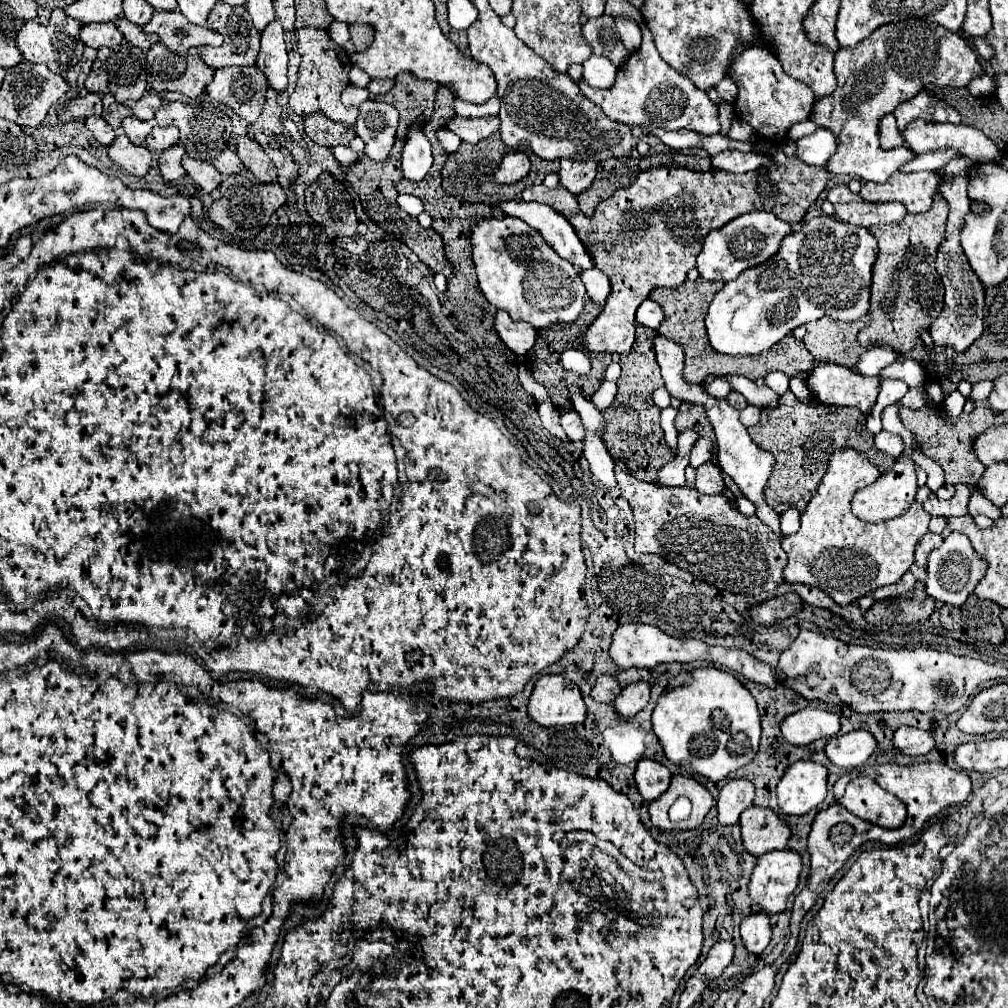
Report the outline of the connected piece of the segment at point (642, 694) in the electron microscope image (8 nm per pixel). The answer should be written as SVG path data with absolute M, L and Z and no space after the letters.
M633 682L621 690L621 694L613 700L613 706L621 718L631 718L639 710L643 710L647 702L649 702L649 684Z

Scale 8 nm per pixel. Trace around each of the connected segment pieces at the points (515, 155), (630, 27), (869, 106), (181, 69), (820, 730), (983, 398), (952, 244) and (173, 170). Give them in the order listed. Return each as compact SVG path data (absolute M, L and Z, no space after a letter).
M515 150L505 154L497 170L493 172L493 182L497 184L515 184L527 176L530 171L530 160L525 151Z
M615 18L615 22L625 48L629 52L635 52L641 46L641 28L635 26L635 22L627 22L625 18Z
M927 20L883 24L855 48L841 48L835 54L837 90L815 102L811 112L811 120L829 128L837 138L837 152L825 168L833 174L855 174L861 180L887 182L915 154L905 146L883 150L877 136L879 120L927 86L967 86L981 72L983 66L975 50L959 32Z
M157 42L147 52L147 86L151 90L177 90L187 98L197 98L211 80L213 70L201 60L199 48L175 54Z
M805 708L789 714L781 722L781 732L785 740L795 746L805 746L821 738L831 738L839 732L839 714L819 708Z
M983 380L983 382L979 382L979 384L973 386L971 394L965 400L967 402L973 402L973 404L977 404L977 402L981 404L981 402L987 402L989 392L991 392L991 380Z
M943 176L945 182L939 190L939 194L949 202L949 220L947 230L943 236L943 242L937 252L935 268L943 280L945 286L945 306L941 316L931 324L929 334L935 342L935 346L951 348L955 354L965 352L983 332L983 298L985 290L971 270L967 256L961 250L961 230L963 230L963 216L969 212L969 198L967 198L967 178L965 176Z
M175 144L159 154L159 170L167 182L175 182L177 178L181 178L185 174L185 170L181 166L183 156L185 156L185 148L181 144Z

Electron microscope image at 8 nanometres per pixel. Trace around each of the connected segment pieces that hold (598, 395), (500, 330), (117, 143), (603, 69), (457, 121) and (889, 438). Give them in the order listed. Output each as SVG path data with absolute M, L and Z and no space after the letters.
M605 380L605 382L599 386L599 390L591 396L591 402L593 402L595 406L599 406L599 410L605 410L605 408L613 402L615 392L617 392L615 382L607 382L607 380Z
M505 310L497 312L495 330L501 342L515 354L525 354L535 344L535 328L525 322L513 322Z
M125 134L117 136L113 144L107 146L107 152L115 164L125 168L133 176L145 176L153 160L153 154L145 146L131 144Z
M589 56L589 60L582 63L585 82L589 82L589 86L597 86L597 88L607 88L611 86L611 82L615 80L617 74L617 66L611 64L611 60L603 58L603 56Z
M455 116L453 120L447 122L447 128L451 132L455 132L463 142L469 142L469 144L477 144L479 140L495 134L499 130L499 118L493 116L493 118L473 118L473 120L467 120L467 118L461 118L461 116Z
M885 430L875 435L875 446L884 453L894 458L899 457L904 450L903 441L900 436L891 434Z

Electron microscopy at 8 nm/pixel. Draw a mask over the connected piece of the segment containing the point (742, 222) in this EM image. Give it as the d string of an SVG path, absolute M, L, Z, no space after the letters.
M749 212L749 214L737 216L731 222L727 222L723 228L711 230L705 236L703 250L697 256L697 272L701 278L709 282L715 282L715 280L729 282L735 276L739 276L743 270L759 266L765 260L769 260L773 254L777 254L783 238L791 232L793 232L791 224L779 220L771 212Z

